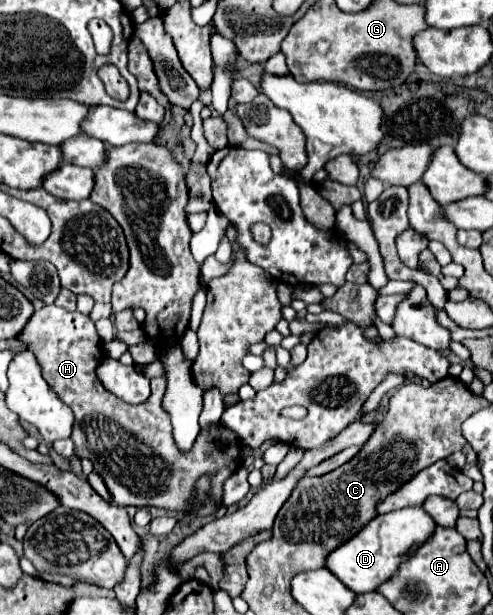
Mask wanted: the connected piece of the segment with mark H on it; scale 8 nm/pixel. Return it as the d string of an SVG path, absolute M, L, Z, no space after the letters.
M44 306L32 314L24 330L18 334L18 340L26 344L28 350L32 350L42 366L44 380L52 390L56 390L58 398L72 408L74 412L74 454L78 458L88 458L94 464L94 472L102 476L104 484L110 490L112 502L118 506L156 506L164 510L174 510L174 512L186 512L192 508L192 491L196 486L196 480L202 476L210 478L212 498L215 498L216 504L222 504L222 488L224 482L242 466L242 444L238 436L222 426L222 424L210 424L204 428L190 452L182 452L174 438L172 438L172 428L170 428L170 418L162 410L162 396L164 396L164 378L154 378L152 380L152 394L146 402L142 404L128 404L122 398L114 396L98 378L96 368L100 362L106 358L104 344L94 328L94 322L90 320L88 314L82 314L78 310L68 312L58 306Z

